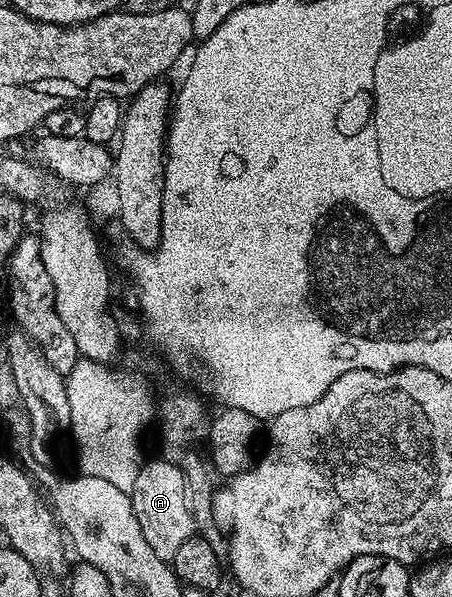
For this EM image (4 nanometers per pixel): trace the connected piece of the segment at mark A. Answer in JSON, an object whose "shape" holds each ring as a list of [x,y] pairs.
{"shape":[[[161,457],[154,458],[136,470],[129,494],[137,525],[141,525],[145,541],[149,541],[149,549],[153,549],[159,559],[171,561],[179,546],[196,530],[195,519],[191,516],[191,503],[187,500],[189,481],[184,477],[183,471],[177,469],[177,465]]]}

